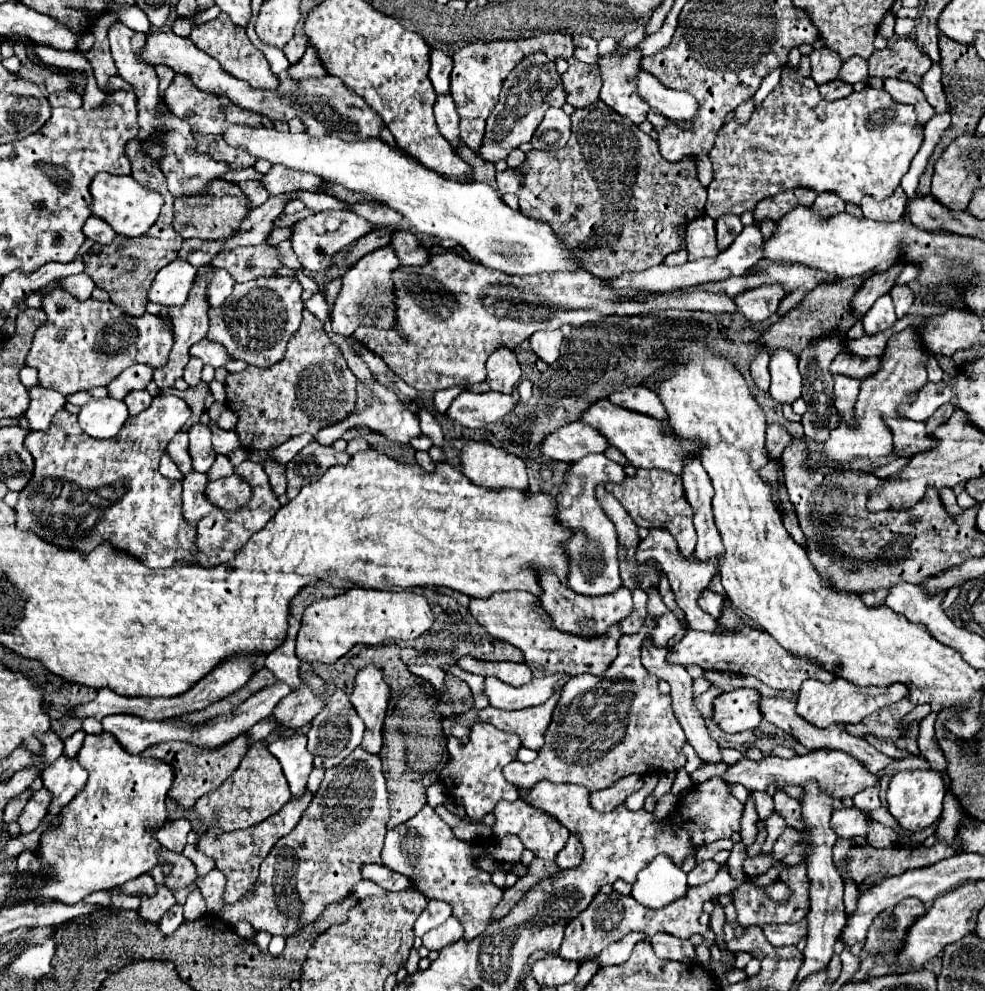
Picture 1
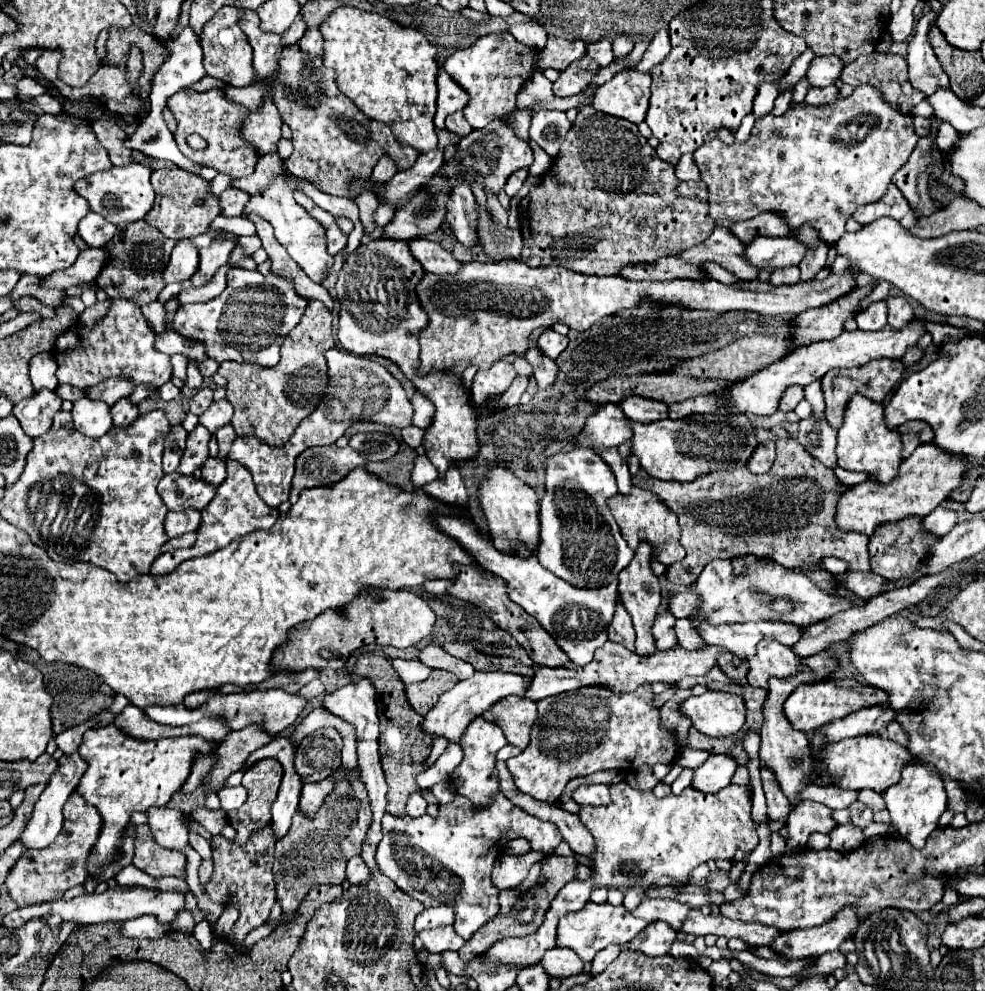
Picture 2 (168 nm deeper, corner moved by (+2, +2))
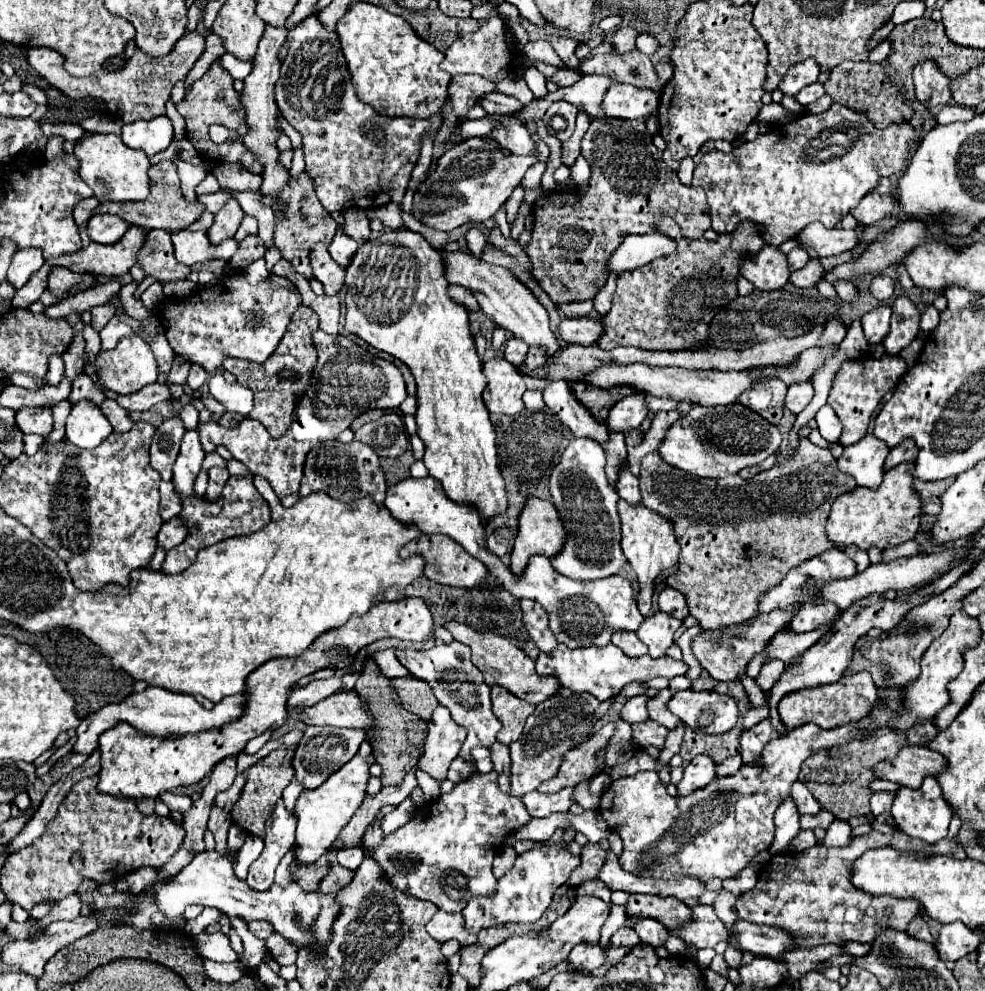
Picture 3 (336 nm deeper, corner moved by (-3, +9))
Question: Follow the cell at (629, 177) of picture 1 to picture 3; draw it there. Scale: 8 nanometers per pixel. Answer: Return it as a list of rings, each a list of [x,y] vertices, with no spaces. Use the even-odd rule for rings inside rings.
[[[644,118],[590,122],[580,154],[592,168],[588,190],[578,192],[578,188],[566,186],[536,198],[532,238],[526,246],[534,278],[558,304],[592,300],[600,292],[606,280],[606,262],[626,234],[658,232],[654,226],[658,218],[674,218],[686,238],[700,238],[710,228],[704,190],[684,186],[676,172],[662,162],[662,152],[652,144]]]

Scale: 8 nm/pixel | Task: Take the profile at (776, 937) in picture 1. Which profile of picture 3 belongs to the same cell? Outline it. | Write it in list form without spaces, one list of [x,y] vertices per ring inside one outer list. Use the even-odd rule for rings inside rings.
[[[630,894],[626,902],[626,914],[638,918],[656,918],[668,928],[682,928],[692,922],[692,910],[682,900],[668,896],[654,896],[654,894]]]

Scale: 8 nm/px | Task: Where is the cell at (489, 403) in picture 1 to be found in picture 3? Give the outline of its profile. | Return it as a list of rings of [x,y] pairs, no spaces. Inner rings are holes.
[[[530,348],[524,366],[526,366],[528,370],[538,370],[538,366],[542,366],[542,364],[546,362],[546,356],[542,356],[542,354],[544,354],[544,352],[542,352],[540,348]]]

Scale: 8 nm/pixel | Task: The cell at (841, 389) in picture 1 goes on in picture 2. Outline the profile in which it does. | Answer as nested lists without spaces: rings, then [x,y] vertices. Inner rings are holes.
[[[861,395],[853,397],[849,401],[849,407],[845,411],[843,425],[839,429],[839,443],[837,443],[837,457],[839,467],[847,471],[861,471],[869,477],[887,483],[897,475],[897,469],[901,465],[901,437],[897,437],[895,429],[885,427],[883,423],[883,405],[873,403]]]

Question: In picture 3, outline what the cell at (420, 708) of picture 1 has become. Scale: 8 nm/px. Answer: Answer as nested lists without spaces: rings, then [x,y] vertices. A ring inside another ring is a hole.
[[[372,656],[366,658],[364,670],[354,686],[354,690],[366,700],[370,702],[370,714],[374,716],[376,722],[376,730],[368,732],[368,742],[374,750],[374,758],[376,762],[382,766],[382,786],[398,786],[402,784],[406,772],[418,764],[418,758],[422,756],[422,746],[426,740],[426,722],[414,714],[410,714],[408,710],[404,710],[404,706],[398,702],[398,698],[394,698],[394,686],[390,686],[392,678],[384,676],[376,664],[376,660]]]

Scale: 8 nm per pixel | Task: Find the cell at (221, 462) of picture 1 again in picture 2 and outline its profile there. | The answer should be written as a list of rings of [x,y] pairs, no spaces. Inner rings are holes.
[[[209,457],[207,461],[205,461],[205,465],[203,465],[203,475],[201,475],[201,479],[205,481],[205,483],[209,483],[209,485],[221,485],[221,481],[225,481],[225,461],[221,461],[221,459],[213,459],[213,457]]]

